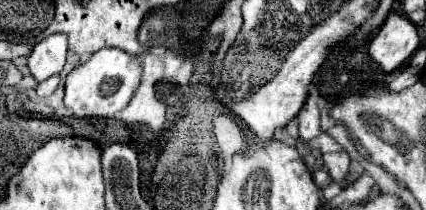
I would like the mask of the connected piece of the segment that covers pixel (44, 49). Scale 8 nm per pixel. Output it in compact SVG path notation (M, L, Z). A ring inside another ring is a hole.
M55 33L45 37L33 47L29 55L29 69L37 81L45 81L55 73L61 73L67 57L67 35Z

